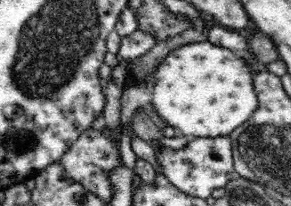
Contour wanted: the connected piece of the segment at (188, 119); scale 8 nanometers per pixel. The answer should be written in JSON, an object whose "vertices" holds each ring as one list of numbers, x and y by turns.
{"vertices":[[191,43,171,51,155,69,153,77,152,105,158,117,165,119,166,125,181,129,189,139,229,136,239,125,243,125,257,109,257,93,253,89,253,73,243,59,233,51,211,45,211,43]]}

